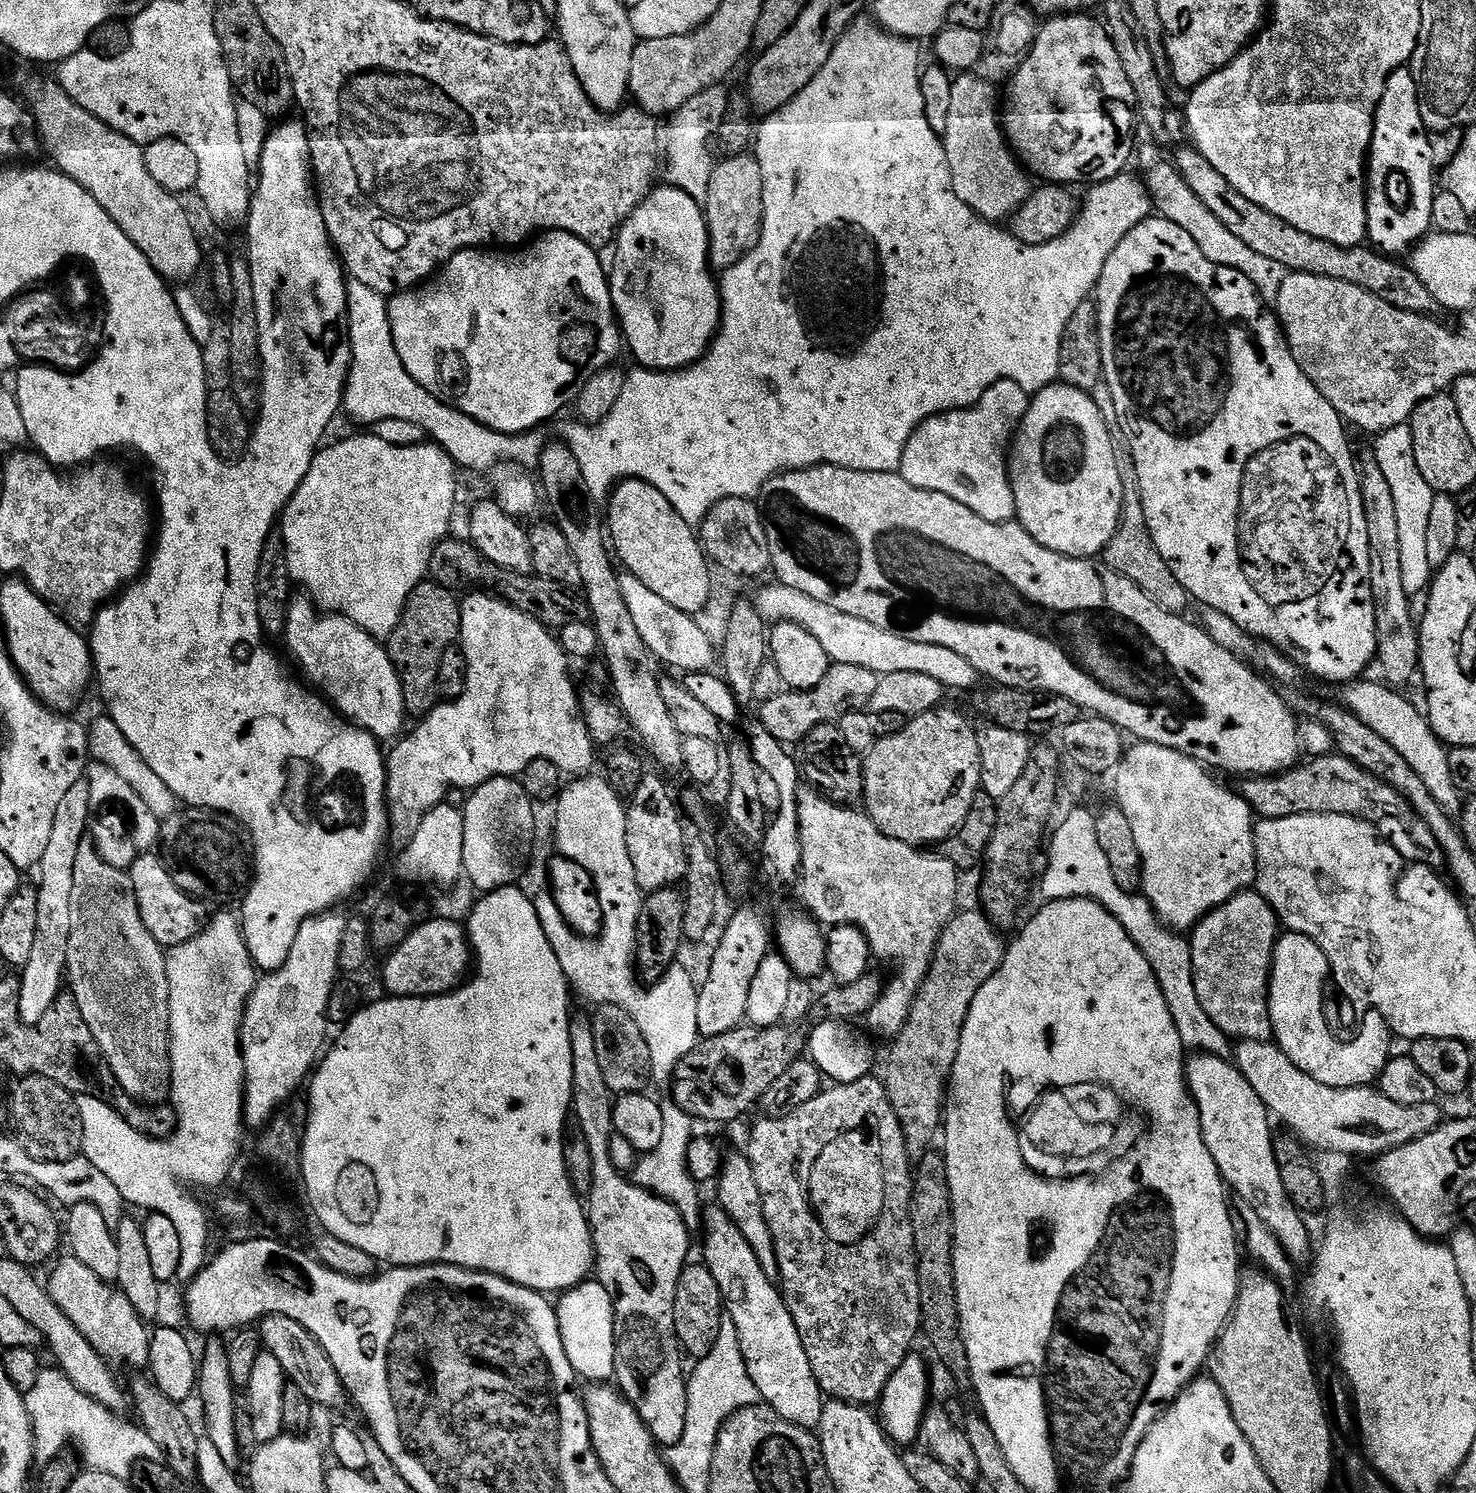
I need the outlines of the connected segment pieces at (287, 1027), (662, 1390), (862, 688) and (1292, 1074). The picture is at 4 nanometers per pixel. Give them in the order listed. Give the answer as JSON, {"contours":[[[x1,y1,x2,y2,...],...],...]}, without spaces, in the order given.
{"contours":[[[333,910,319,918,302,922,286,962,278,970,261,975,248,995,244,1021,240,1027,240,1053,244,1059,244,1122,249,1129,263,1129,283,1109,280,1107,299,1090,300,1083,304,1079,305,1083,313,1075,325,1051,324,1035,330,1031,326,1002,330,1002,330,990,338,980,338,950,342,946,342,930,346,930,349,922,347,915,340,914]],[[573,1019,572,1029,570,1030,570,1050,572,1051,572,1106,570,1112,574,1117,574,1124,576,1120,577,1126,580,1127,580,1130,578,1130,579,1135,583,1137,585,1143,588,1144,590,1158,593,1160,592,1188,586,1193,586,1215,588,1217,588,1229,592,1232,594,1276,605,1291,608,1292,612,1299,612,1309,614,1310,614,1366,616,1367,614,1380,624,1399,631,1402,634,1406,634,1410,642,1418,642,1422,647,1426,648,1432,651,1434,653,1440,656,1441,657,1445,671,1446,678,1443,682,1438,682,1430,686,1428,686,1398,688,1397,688,1386,686,1383,686,1368,684,1372,683,1366,680,1365,682,1349,676,1342,676,1331,674,1330,674,1290,678,1290,678,1278,690,1260,690,1257,688,1257,688,1236,690,1236,690,1230,686,1226,686,1222,682,1218,680,1211,677,1210,669,1200,664,1200,652,1192,647,1192,645,1188,637,1188,635,1183,628,1181,627,1184,627,1182,624,1181,627,1179,625,1179,621,1173,617,1172,616,1167,610,1162,610,1158,608,1157,608,1142,610,1139,609,1128,614,1107,614,1096,613,1093,608,1091,606,1082,602,1082,602,1072,598,1067,598,1054,594,1051,594,1034,592,1033,591,1023,589,1023,587,1019]],[[832,664,826,678,822,678,822,682,818,682,818,686,814,686,810,691,781,690,774,698,763,701,759,705,759,719,778,743,796,746,806,738,806,734,810,734,810,730,839,721,841,716,851,712,865,711,872,703,879,681,880,676,877,673,862,666]],[[1242,1040,1235,1045,1237,1071,1250,1084,1254,1094,1285,1124,1287,1131,1309,1149,1321,1148,1324,1154,1343,1154,1349,1158,1379,1158,1395,1148,1406,1146,1440,1127,1439,1103,1398,1106,1375,1087,1335,1088,1319,1084,1298,1070,1275,1043,1263,1040]]]}

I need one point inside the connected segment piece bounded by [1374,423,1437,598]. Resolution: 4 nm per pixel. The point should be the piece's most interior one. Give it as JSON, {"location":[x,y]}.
{"location":[1413,496]}

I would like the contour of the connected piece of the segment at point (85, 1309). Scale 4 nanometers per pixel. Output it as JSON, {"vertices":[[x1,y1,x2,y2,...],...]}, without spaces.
{"vertices":[[71,1254,65,1255,66,1258,52,1272,52,1277,46,1280,46,1287,53,1302,64,1311,66,1318,74,1322,74,1326,90,1342,90,1346,103,1358,109,1365,117,1366,121,1364,124,1368,144,1368,148,1363,148,1355,151,1350,150,1328,147,1328,145,1317,136,1312,134,1306,130,1306,130,1298,120,1291,119,1287,113,1286,109,1281,98,1278,90,1266,78,1262,78,1258]]}

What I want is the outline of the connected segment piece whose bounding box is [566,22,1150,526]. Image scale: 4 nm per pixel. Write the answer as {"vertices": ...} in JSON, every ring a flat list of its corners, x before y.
{"vertices":[[857,22,845,32,843,38,836,44,832,51,831,58,818,70,818,74,794,99,786,106,782,106,773,112,771,116,763,117,764,125,757,127,754,132,754,155,758,166,762,170,762,202,764,203,764,223,760,229,760,240,735,264,732,268,723,269,722,275,718,280,718,291,720,293,720,327,716,333,716,339,712,341,711,349,704,353,704,357,696,364,691,364,688,368,682,368,678,372,654,372,646,368,637,367,636,372,629,371,624,377,622,394,618,394,618,402,614,405,614,410,603,422,595,426,587,426,576,422,576,425,568,432,566,443,568,449,578,458,580,469,584,472,583,485,587,495,593,501,607,501,614,485,622,480,641,480,649,484,654,490,658,490,664,496,665,502,675,510,683,520,690,526,698,526,710,514,712,507,723,500,746,500,755,497,760,491,760,487,770,478,779,476,781,472,801,472,803,468,817,468,820,464,828,464,834,468,845,468,847,471,854,472,896,472,902,462,904,447,910,442,912,435,920,429,920,425,925,424,932,416,940,416,944,412,957,412,963,408,974,406,1000,380,1009,380,1022,390,1029,394,1041,392,1043,388,1050,384,1057,383,1060,375,1060,343,1062,334,1078,306,1082,306,1095,293,1096,283,1100,281,1102,266,1106,266,1106,258,1114,254,1118,242,1134,230,1143,220,1149,219,1150,208,1146,203,1146,184,1143,179,1135,180,1129,174,1121,174,1112,180,1107,180,1101,184,1093,184,1087,189,1088,197,1084,204,1079,205,1076,213,1076,221,1065,230,1058,238,1051,240,1046,244,1019,244,1013,238,1011,231,995,226,987,220,978,219,966,205,957,198,950,182,950,170,946,162,944,145,938,132,927,124,926,114,924,113,924,104,922,90,920,89,920,78,922,73,922,63,920,64,920,52,915,43,911,40,905,40,898,36,887,34,883,28,875,23,863,24]]}

